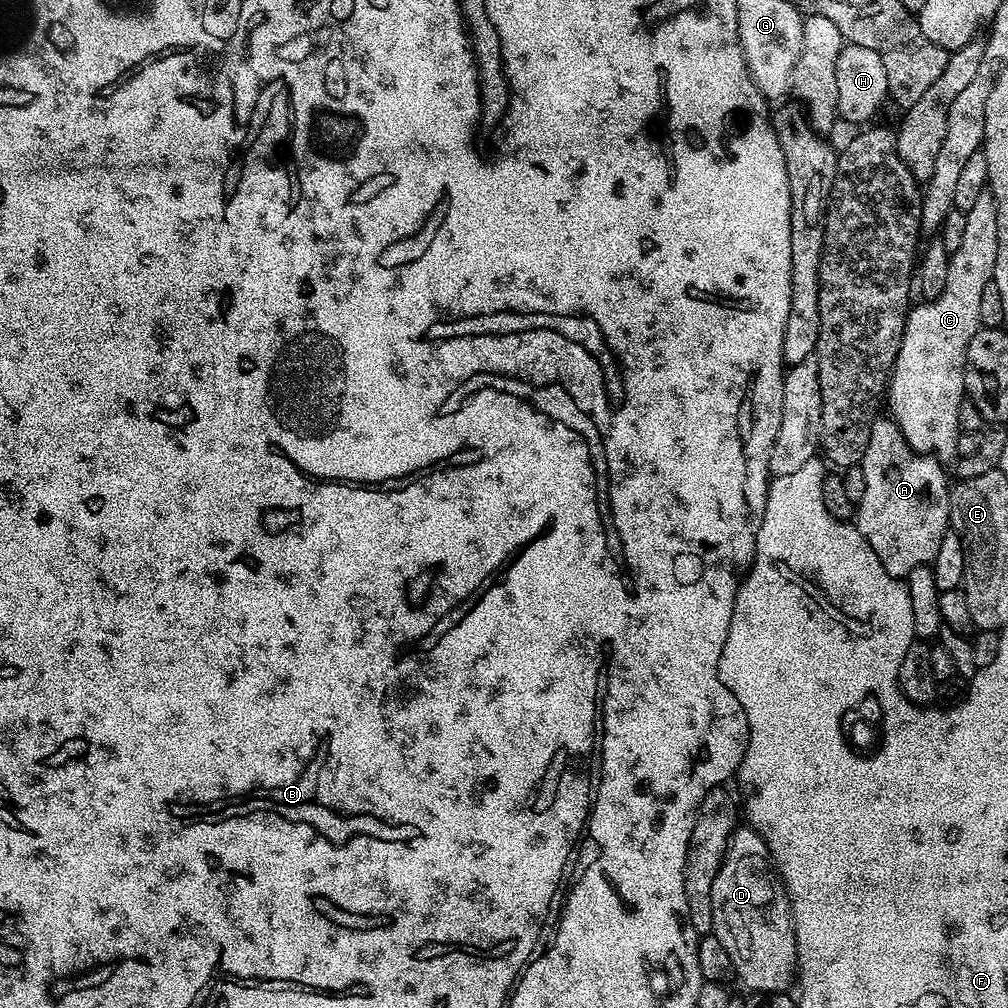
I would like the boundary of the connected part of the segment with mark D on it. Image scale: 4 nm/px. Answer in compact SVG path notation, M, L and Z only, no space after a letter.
M750 826L737 827L729 843L726 858L714 878L714 890L712 891L712 932L718 938L718 942L722 942L722 946L726 946L726 954L730 954L730 962L734 962L735 979L737 981L741 980L748 987L748 990L752 992L784 992L788 990L791 984L793 987L794 981L798 976L798 969L796 966L796 939L792 929L792 910L788 906L788 894L780 879L780 873L776 870L773 853L768 850L767 839L761 836L759 832L754 831Z

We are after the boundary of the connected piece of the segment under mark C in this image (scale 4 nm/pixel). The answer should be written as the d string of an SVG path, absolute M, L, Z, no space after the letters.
M985 190L978 202L974 202L974 206L969 212L966 212L966 231L962 234L962 242L958 246L958 250L950 253L948 258L948 269L946 270L946 290L942 290L942 294L927 302L920 302L920 305L913 307L908 314L908 320L904 323L904 337L900 343L900 349L896 355L896 365L892 368L892 374L886 389L886 412L892 421L900 427L900 433L906 438L906 442L915 452L922 452L929 456L935 456L941 462L948 462L948 459L956 456L956 439L960 436L961 428L959 426L959 407L966 398L964 390L964 367L966 366L966 350L970 346L970 338L974 338L980 326L978 318L978 310L981 309L982 290L986 290L986 286L992 283L992 271L994 270L994 262L998 258L998 206L994 206L994 198L991 191Z

